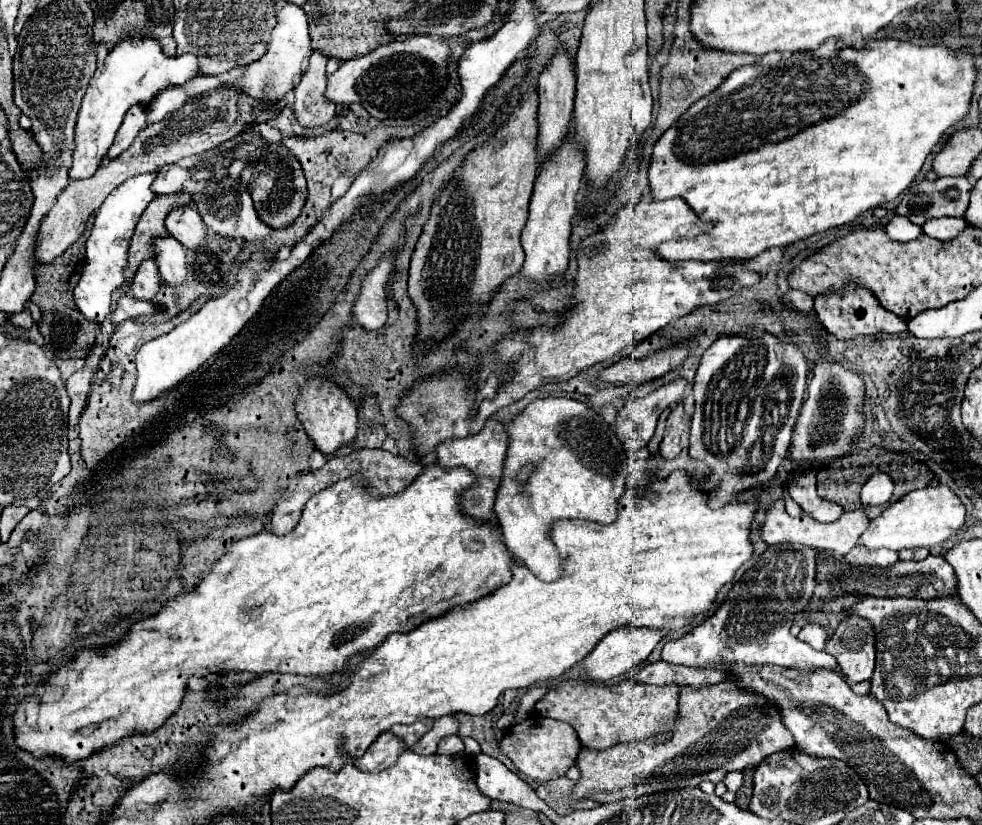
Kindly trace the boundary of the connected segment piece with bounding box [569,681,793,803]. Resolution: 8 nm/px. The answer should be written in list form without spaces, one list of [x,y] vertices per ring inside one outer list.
[[[735,681],[711,687],[683,687],[681,715],[673,731],[659,735],[653,743],[619,743],[603,751],[581,749],[577,765],[581,779],[571,799],[613,803],[681,787],[697,787],[701,781],[719,783],[729,771],[743,771],[765,757],[793,747],[793,737],[777,715],[777,707],[759,695],[741,691]]]

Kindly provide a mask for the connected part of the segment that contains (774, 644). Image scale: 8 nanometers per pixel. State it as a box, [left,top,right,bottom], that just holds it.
[663,543,837,669]

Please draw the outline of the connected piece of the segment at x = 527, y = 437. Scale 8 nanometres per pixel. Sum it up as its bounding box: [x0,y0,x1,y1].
[493,397,629,581]

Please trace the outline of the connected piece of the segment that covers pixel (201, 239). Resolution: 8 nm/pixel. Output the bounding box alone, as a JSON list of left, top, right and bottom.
[165,205,207,249]

